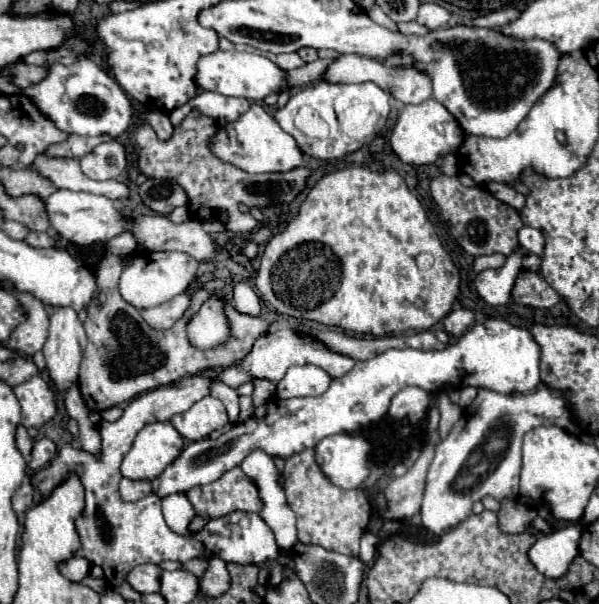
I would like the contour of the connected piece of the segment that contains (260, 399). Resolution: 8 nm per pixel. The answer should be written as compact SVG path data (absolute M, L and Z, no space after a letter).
M253 380L255 392L253 392L253 402L255 402L255 416L263 416L265 404L271 396L275 396L275 384L269 380Z

